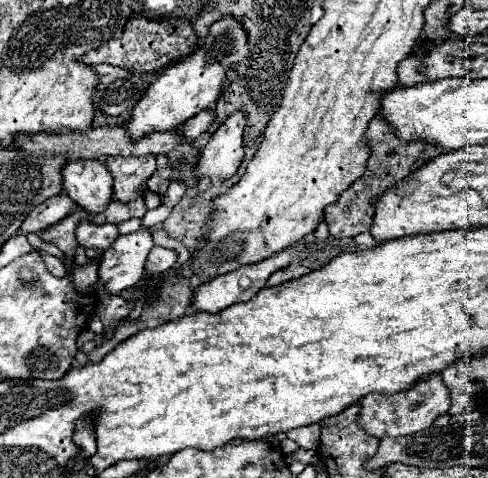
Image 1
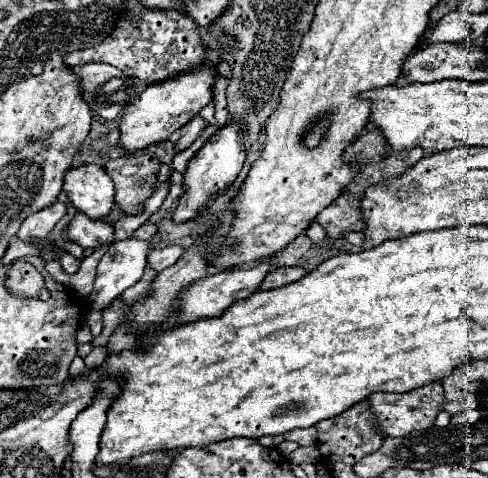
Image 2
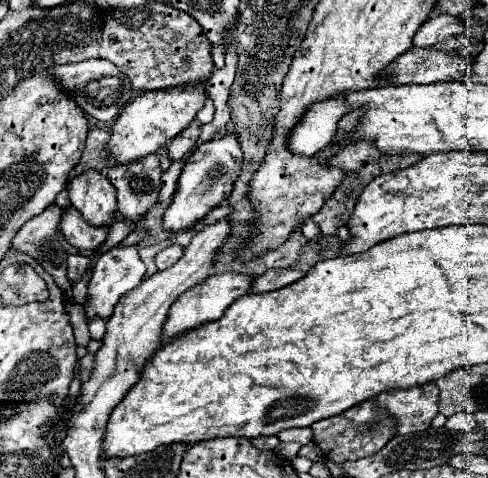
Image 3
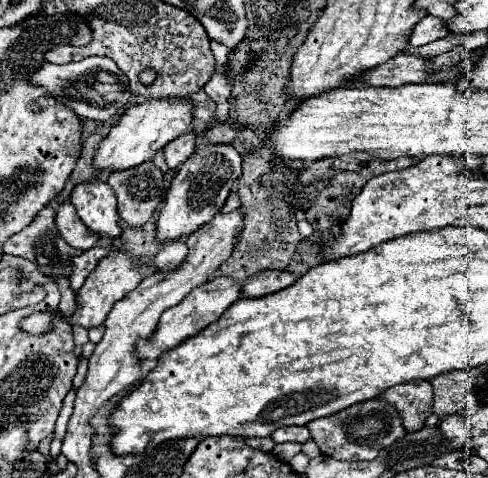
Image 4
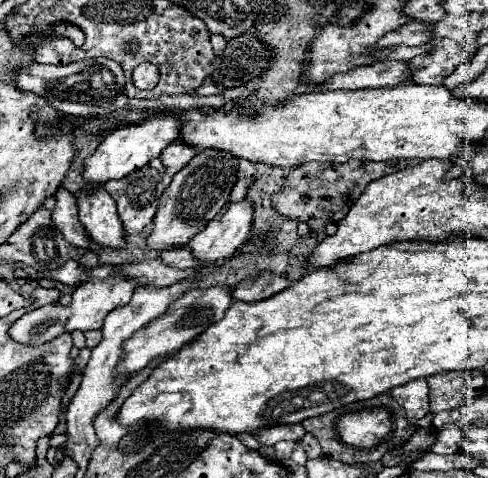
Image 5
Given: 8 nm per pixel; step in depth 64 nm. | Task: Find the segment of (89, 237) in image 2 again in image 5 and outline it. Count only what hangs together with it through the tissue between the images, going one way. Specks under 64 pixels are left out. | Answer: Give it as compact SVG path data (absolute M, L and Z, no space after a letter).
M58 188L56 194L56 206L52 210L52 222L56 224L56 228L64 234L64 238L78 246L78 248L86 248L90 244L88 234L84 232L84 226L78 220L78 208L76 208L76 196L70 194L66 188Z

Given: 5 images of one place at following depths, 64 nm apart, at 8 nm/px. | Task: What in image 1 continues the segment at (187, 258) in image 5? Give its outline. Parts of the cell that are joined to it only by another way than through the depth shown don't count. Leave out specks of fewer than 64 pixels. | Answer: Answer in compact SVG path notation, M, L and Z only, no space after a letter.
M154 246L146 260L146 272L166 272L168 268L174 266L176 260L178 260L178 254L174 250Z

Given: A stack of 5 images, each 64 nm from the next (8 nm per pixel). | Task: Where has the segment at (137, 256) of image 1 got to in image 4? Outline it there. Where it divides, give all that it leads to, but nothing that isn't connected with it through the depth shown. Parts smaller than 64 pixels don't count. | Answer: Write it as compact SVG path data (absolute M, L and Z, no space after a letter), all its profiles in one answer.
M122 252L108 254L106 258L100 260L98 268L86 278L82 288L76 292L76 312L72 316L64 316L64 320L70 326L82 326L82 328L104 324L108 312L112 310L112 304L116 304L128 292L132 292L136 284L140 284L140 280L142 280L142 268L128 254L122 254Z

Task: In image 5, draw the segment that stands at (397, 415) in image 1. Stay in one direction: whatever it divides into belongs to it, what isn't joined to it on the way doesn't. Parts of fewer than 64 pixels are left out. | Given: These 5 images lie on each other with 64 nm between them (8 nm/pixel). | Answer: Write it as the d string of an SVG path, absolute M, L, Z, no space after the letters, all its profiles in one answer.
M418 378L418 380L412 380L404 386L398 386L390 394L406 410L406 418L410 424L416 424L424 414L430 412L430 408L428 408L428 384L424 378Z

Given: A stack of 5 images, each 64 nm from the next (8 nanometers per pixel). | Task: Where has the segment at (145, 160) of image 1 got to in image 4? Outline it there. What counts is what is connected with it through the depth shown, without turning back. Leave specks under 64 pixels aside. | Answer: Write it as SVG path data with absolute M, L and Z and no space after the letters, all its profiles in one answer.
M144 162L142 166L136 166L132 170L112 172L108 176L106 184L114 190L114 194L118 198L120 218L132 228L142 228L154 216L154 212L156 212L156 208L158 208L158 204L162 202L162 196L164 196L164 176L152 162Z

